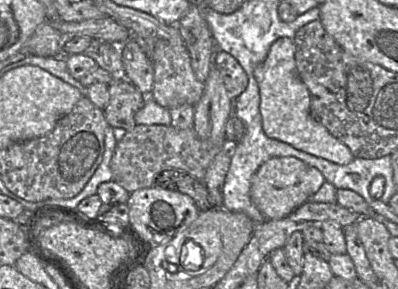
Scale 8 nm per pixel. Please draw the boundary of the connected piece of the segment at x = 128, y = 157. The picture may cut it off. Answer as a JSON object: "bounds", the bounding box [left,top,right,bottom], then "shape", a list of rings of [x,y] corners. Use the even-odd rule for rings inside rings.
{"bounds":[110,125,209,193],"shape":[[[136,125],[117,142],[110,167],[112,180],[132,193],[154,186],[157,175],[168,169],[185,171],[203,181],[209,163],[208,146],[202,144],[193,127],[177,129],[171,125]]]}

